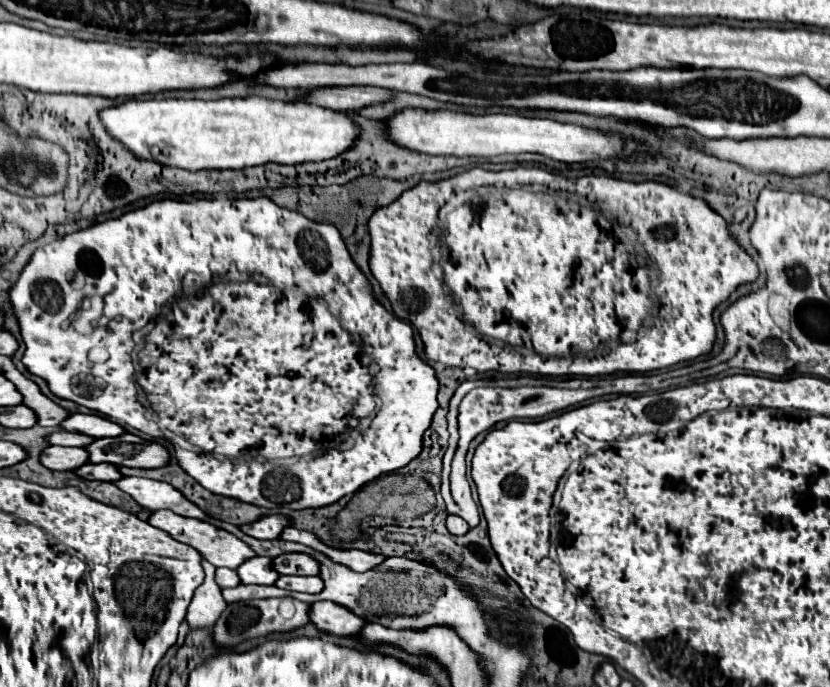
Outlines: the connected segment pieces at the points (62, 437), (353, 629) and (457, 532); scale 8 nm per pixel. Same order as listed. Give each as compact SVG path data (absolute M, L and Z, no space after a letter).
M56 430L46 436L48 444L58 444L58 446L86 446L86 442L92 442L94 438L86 438L82 434L66 432L66 430Z
M314 602L310 606L310 622L326 634L334 636L354 636L364 626L362 618L354 618L344 606L334 606L334 602Z
M448 516L448 520L446 520L446 528L448 528L448 532L450 534L454 534L454 536L462 536L462 534L466 534L468 530L470 530L470 526L466 524L466 522L462 522L462 518L456 518L456 516Z

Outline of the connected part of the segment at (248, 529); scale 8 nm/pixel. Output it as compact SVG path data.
M264 516L258 522L242 526L242 532L252 536L252 538L258 538L258 540L274 540L274 538L278 538L278 534L288 524L290 524L290 518L284 518L284 516Z

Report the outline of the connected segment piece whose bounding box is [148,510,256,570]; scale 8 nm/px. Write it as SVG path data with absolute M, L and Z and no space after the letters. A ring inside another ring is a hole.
M156 510L156 512L152 512L152 516L148 518L148 522L150 522L152 526L156 526L156 528L168 532L174 540L184 542L184 544L196 548L196 550L202 554L202 558L208 560L210 564L214 564L216 568L224 566L224 568L236 570L242 562L246 562L248 558L256 556L254 552L250 552L250 548L248 548L242 540L234 538L230 532L220 530L220 528L216 528L216 526L212 526L212 524L208 524L208 522L202 522L202 520L178 518L178 514L170 514L170 510Z

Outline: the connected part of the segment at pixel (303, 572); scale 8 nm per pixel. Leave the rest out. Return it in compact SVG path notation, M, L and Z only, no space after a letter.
M282 554L274 558L272 566L278 574L298 574L298 576L314 576L318 574L318 564L310 560L308 554Z

